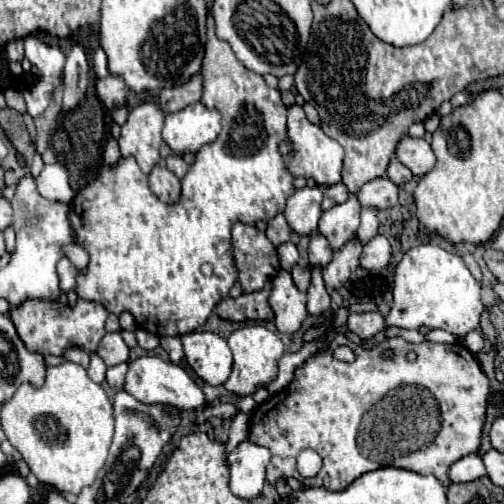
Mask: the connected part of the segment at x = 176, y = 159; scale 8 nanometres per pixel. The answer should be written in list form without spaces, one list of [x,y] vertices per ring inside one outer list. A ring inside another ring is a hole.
[[[171,155],[171,157],[167,157],[167,159],[165,159],[165,165],[167,165],[167,169],[173,171],[179,179],[185,177],[185,173],[189,171],[189,165],[187,165],[179,155]]]

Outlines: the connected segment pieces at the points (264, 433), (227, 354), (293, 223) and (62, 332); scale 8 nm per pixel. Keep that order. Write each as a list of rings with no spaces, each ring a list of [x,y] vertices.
[[[335,335],[335,339],[329,343],[327,349],[319,351],[317,355],[311,355],[297,371],[295,375],[295,381],[289,385],[289,389],[283,389],[281,393],[275,393],[273,397],[269,397],[265,403],[257,405],[255,411],[251,413],[251,431],[249,431],[249,439],[257,445],[263,445],[267,449],[271,449],[271,461],[267,465],[267,481],[271,485],[275,485],[275,481],[281,477],[297,477],[297,455],[303,451],[303,449],[313,449],[321,455],[323,459],[323,467],[321,471],[311,477],[311,485],[325,485],[327,489],[331,491],[341,491],[345,489],[347,485],[351,485],[357,477],[361,477],[363,473],[367,471],[375,471],[375,469],[381,469],[381,467],[399,467],[399,469],[409,469],[409,471],[415,471],[415,473],[431,473],[435,475],[445,487],[451,485],[451,479],[449,479],[449,467],[459,461],[461,457],[469,455],[469,453],[475,453],[479,447],[481,447],[481,433],[483,433],[483,425],[485,425],[485,409],[487,409],[487,395],[489,395],[489,379],[487,375],[483,373],[481,365],[477,363],[475,355],[461,343],[453,343],[453,345],[441,345],[441,343],[431,343],[431,341],[423,341],[419,345],[415,343],[409,343],[401,337],[393,337],[387,341],[387,351],[391,351],[391,357],[383,357],[383,347],[375,347],[375,349],[361,349],[359,345],[355,345],[353,341],[349,343],[349,347],[355,351],[355,361],[353,363],[345,363],[345,361],[337,361],[331,357],[333,349],[339,347],[339,345],[345,345],[345,337],[343,335]]]
[[[187,333],[181,337],[185,359],[191,369],[209,385],[223,385],[231,375],[231,349],[215,333]]]
[[[303,187],[297,189],[285,205],[285,219],[289,227],[299,235],[311,235],[317,231],[317,221],[321,217],[321,199],[323,193],[319,187]]]
[[[77,299],[75,307],[69,305],[59,305],[55,301],[25,301],[19,307],[13,307],[9,311],[11,321],[17,327],[19,337],[31,351],[39,351],[45,355],[63,355],[63,351],[71,345],[77,345],[81,349],[95,351],[101,337],[105,335],[105,319],[107,319],[107,309],[101,303],[95,301],[85,301]]]

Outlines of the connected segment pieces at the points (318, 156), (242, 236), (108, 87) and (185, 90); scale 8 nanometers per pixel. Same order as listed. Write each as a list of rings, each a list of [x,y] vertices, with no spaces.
[[[291,105],[287,109],[287,141],[281,143],[281,155],[287,165],[287,171],[293,177],[305,177],[305,179],[315,179],[317,185],[329,187],[341,181],[341,169],[343,169],[343,147],[327,137],[319,125],[313,125],[307,117],[305,111],[299,105]]]
[[[235,223],[231,227],[231,247],[239,283],[245,293],[263,289],[265,281],[277,275],[277,249],[255,225]]]
[[[107,75],[107,77],[99,79],[95,87],[97,87],[99,99],[105,103],[105,107],[109,111],[123,107],[127,103],[127,87],[125,87],[125,81],[121,77]]]
[[[193,75],[191,81],[185,85],[179,85],[173,89],[163,89],[159,93],[159,105],[163,107],[165,113],[175,113],[191,103],[197,103],[201,99],[201,91],[203,91],[201,75]]]

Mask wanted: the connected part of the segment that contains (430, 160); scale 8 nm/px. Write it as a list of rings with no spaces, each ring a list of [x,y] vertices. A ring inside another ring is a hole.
[[[405,135],[397,145],[397,159],[413,171],[415,177],[423,177],[435,167],[435,155],[425,139],[413,139]]]

